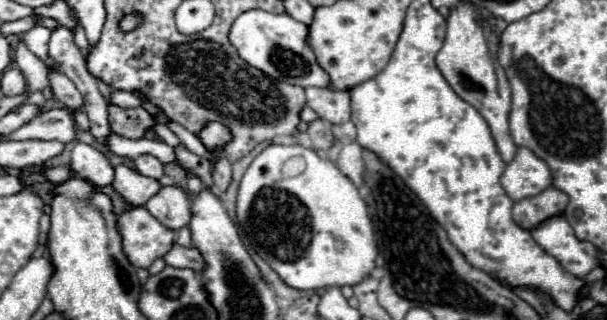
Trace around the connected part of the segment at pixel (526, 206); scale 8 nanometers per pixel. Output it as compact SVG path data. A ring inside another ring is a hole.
M550 186L544 192L540 192L538 196L516 202L512 208L512 216L518 226L530 230L530 228L536 228L538 224L542 224L544 220L548 220L550 216L564 214L566 206L568 206L568 196L564 192L560 192L558 188Z

